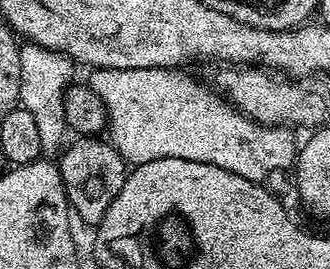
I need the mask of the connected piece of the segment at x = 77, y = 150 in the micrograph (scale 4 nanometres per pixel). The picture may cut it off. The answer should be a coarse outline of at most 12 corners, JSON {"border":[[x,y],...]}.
{"border":[[75,137],[57,162],[70,210],[98,225],[129,167],[103,137]]}

